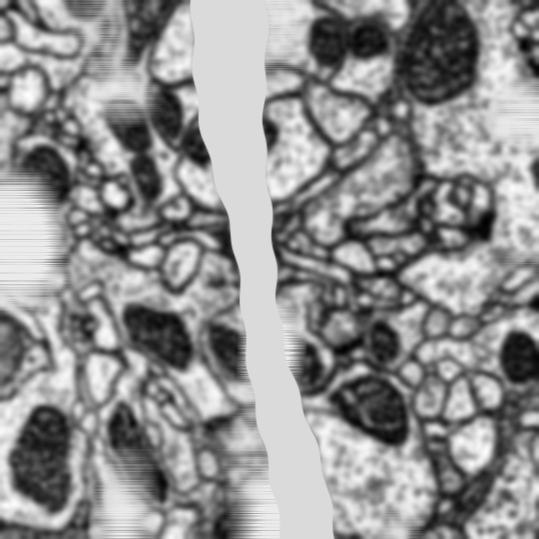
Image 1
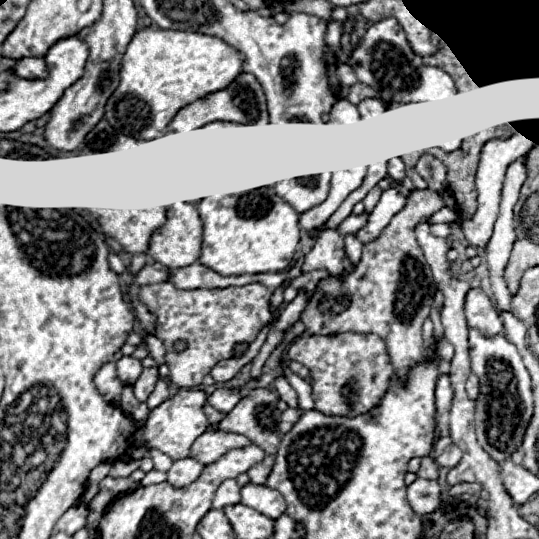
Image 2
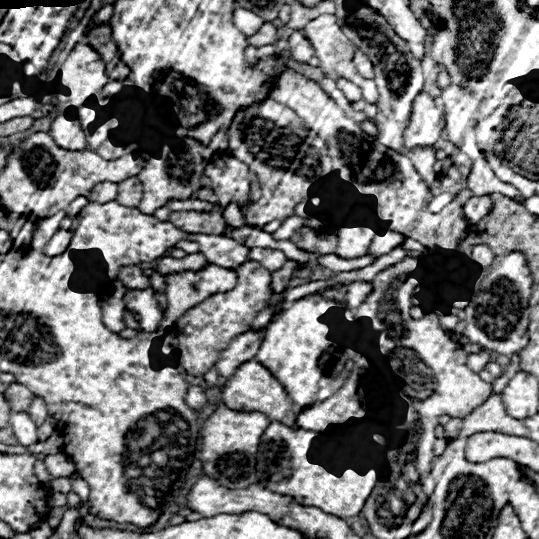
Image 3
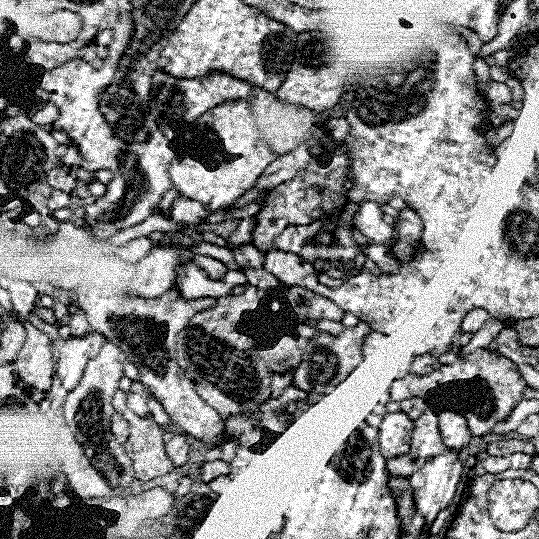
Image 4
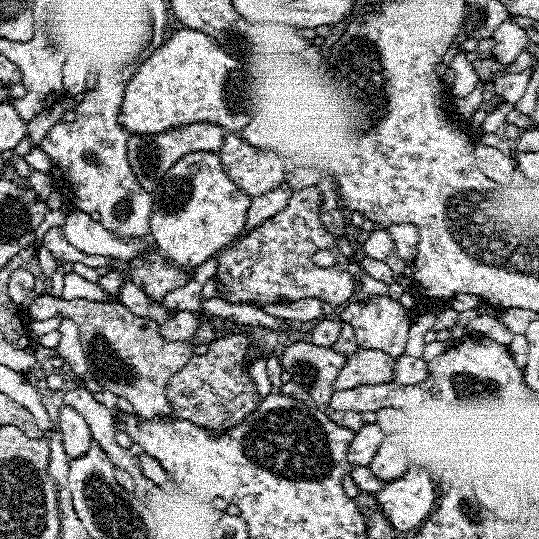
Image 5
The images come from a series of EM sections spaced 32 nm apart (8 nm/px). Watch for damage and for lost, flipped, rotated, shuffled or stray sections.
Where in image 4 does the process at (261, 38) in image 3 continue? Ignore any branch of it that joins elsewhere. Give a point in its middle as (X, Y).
(212, 469)

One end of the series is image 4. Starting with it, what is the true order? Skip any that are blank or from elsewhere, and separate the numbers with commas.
4, 3, 1, 2, 5

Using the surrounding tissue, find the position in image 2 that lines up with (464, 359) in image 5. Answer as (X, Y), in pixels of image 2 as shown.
(134, 507)

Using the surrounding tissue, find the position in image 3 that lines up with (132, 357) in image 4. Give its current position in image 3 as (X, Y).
(369, 139)

